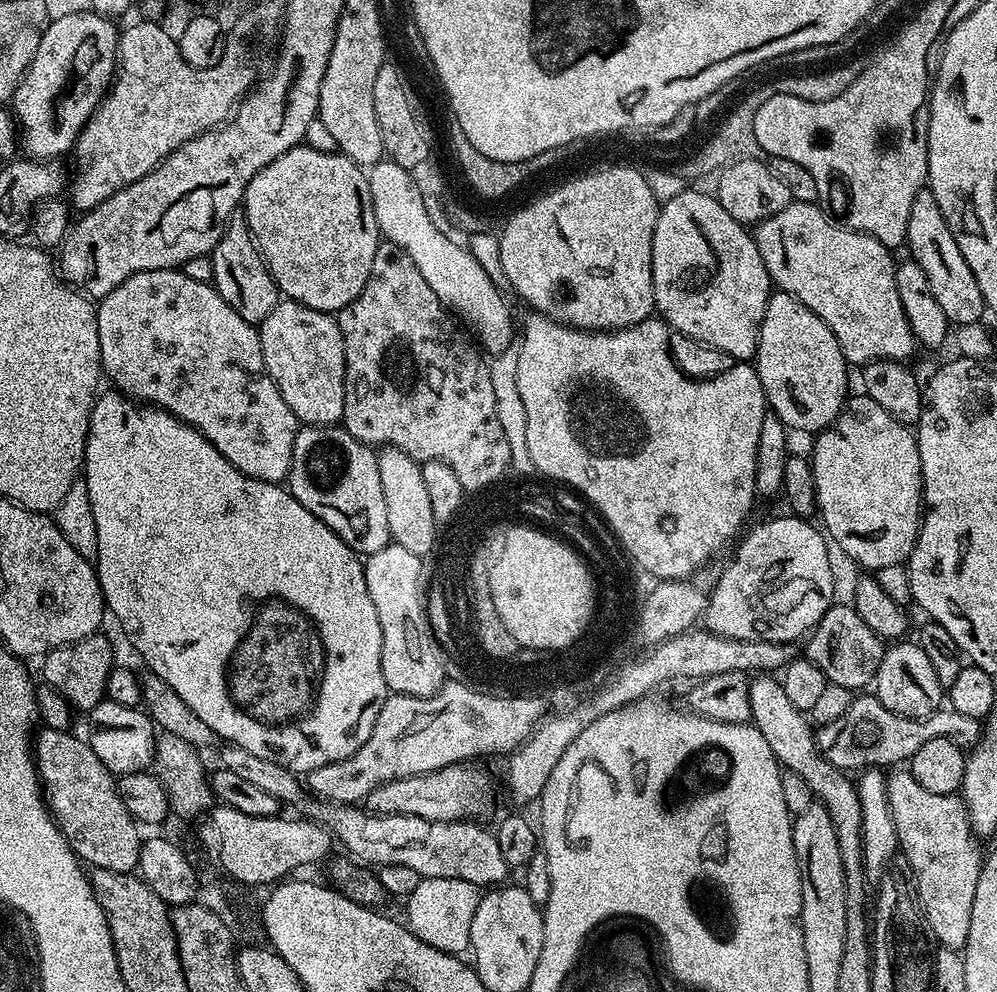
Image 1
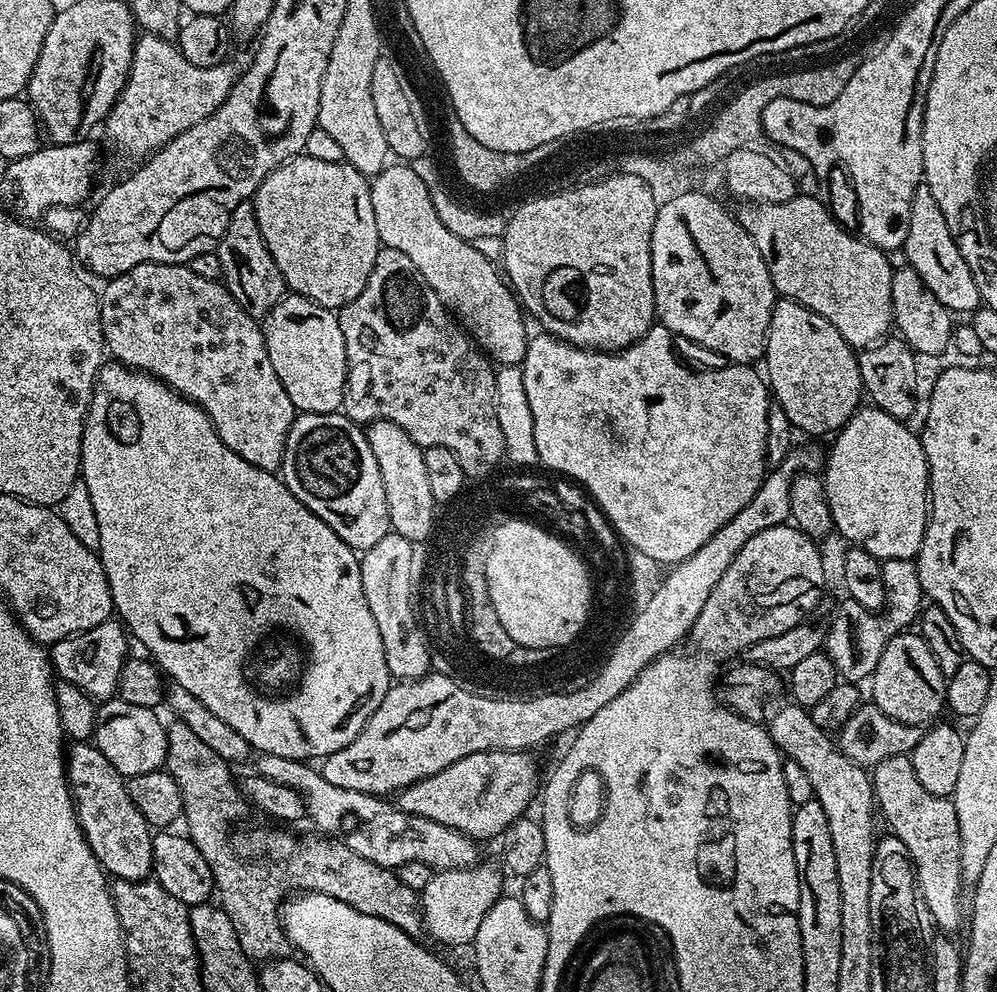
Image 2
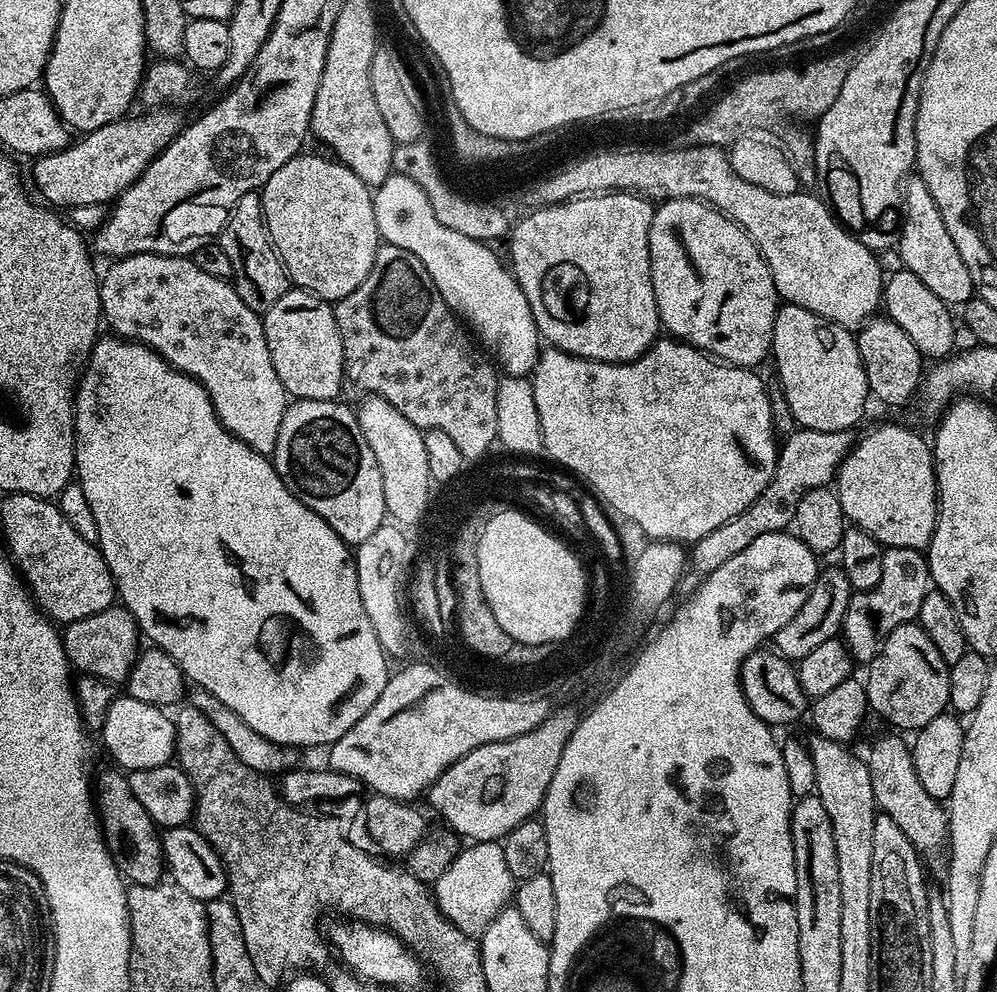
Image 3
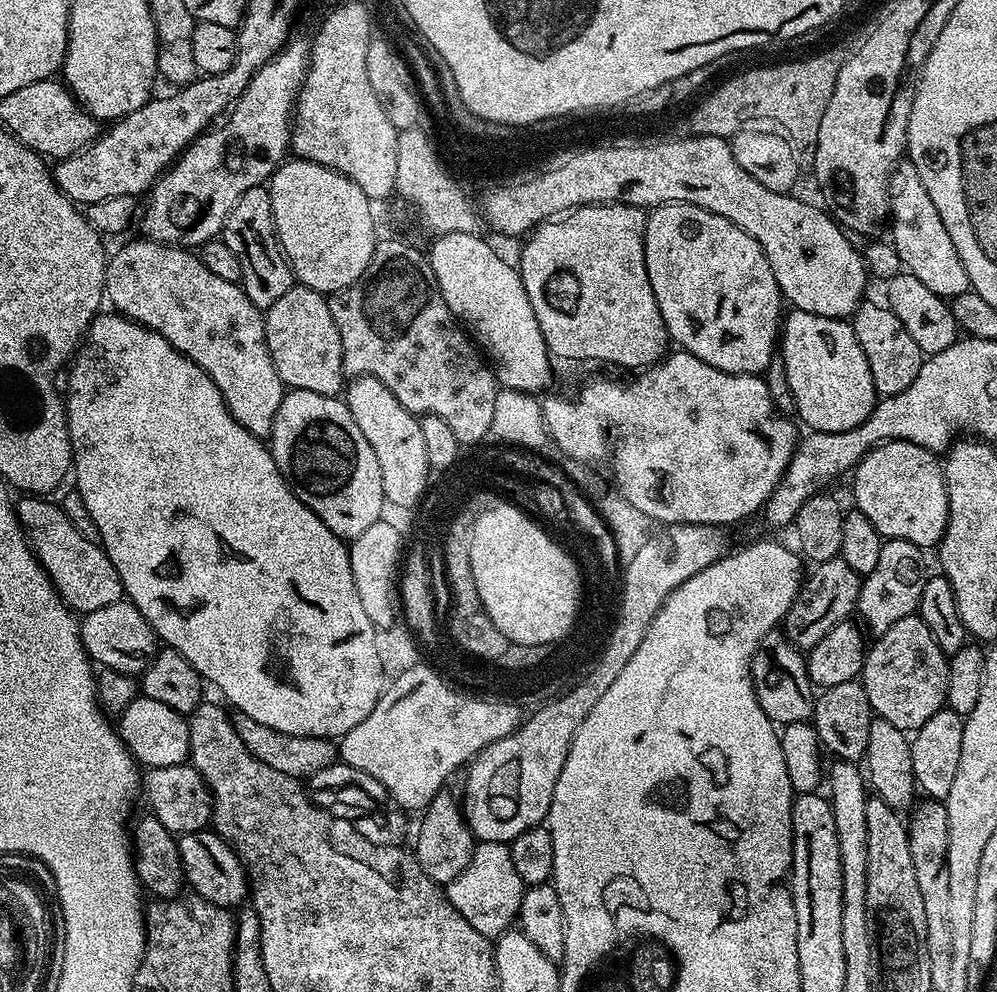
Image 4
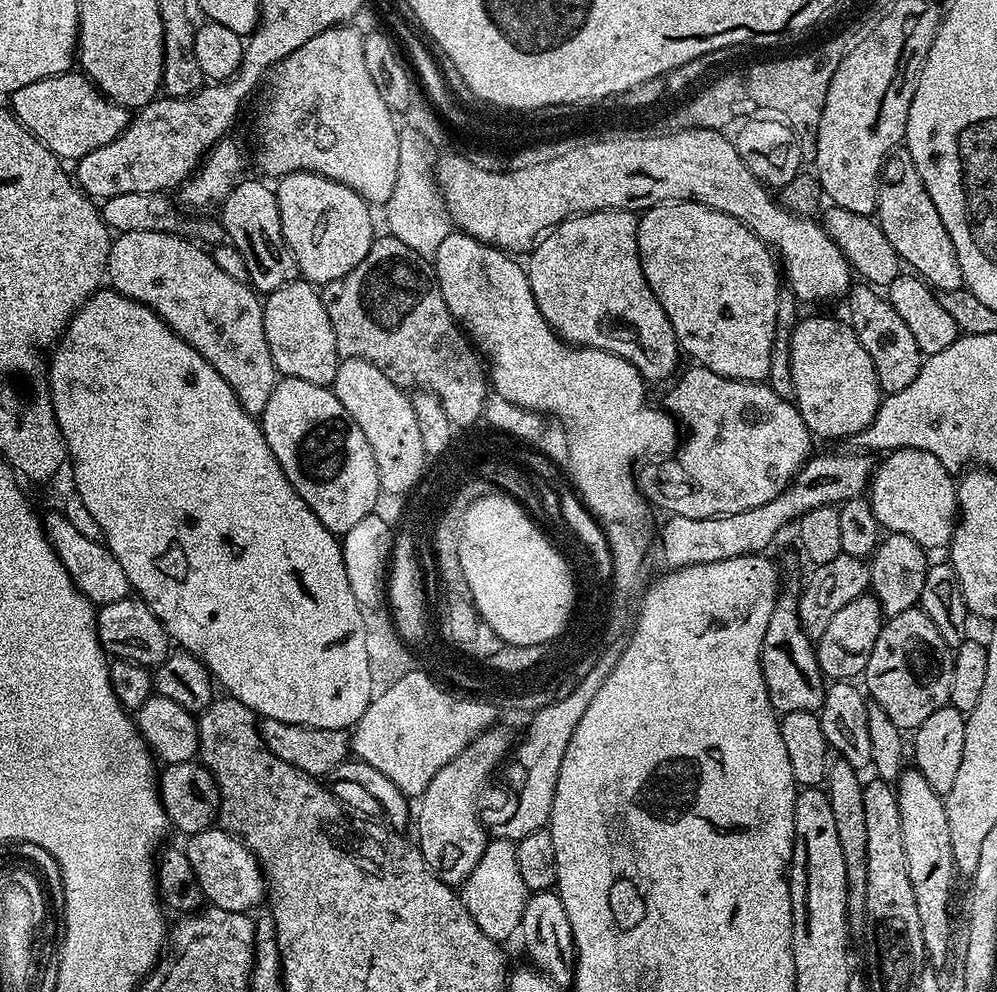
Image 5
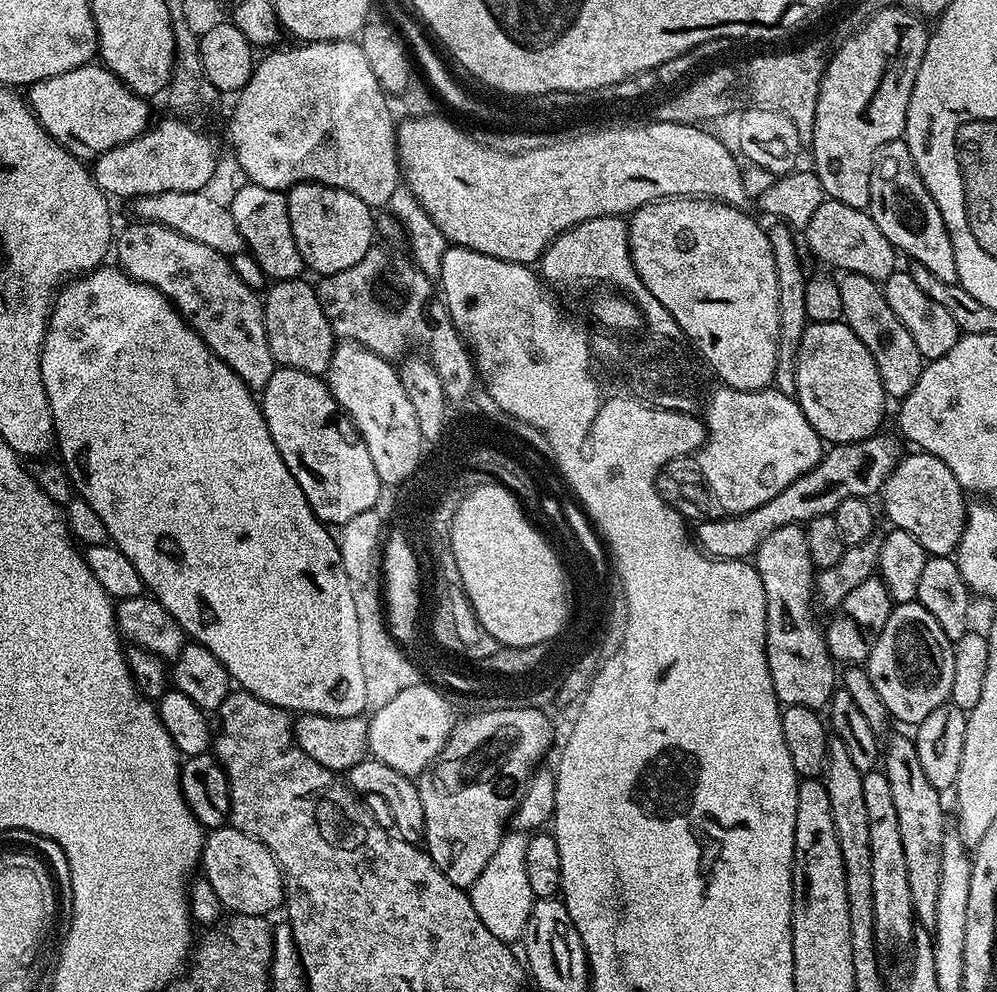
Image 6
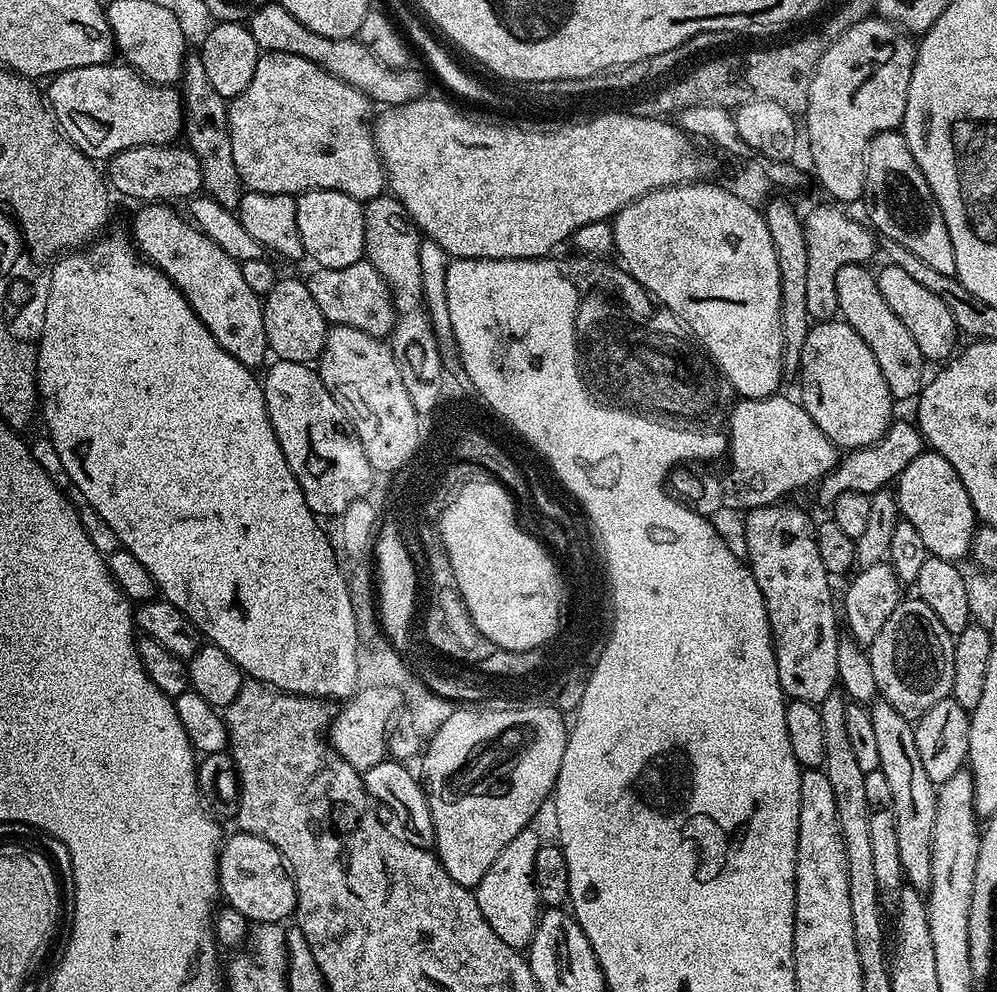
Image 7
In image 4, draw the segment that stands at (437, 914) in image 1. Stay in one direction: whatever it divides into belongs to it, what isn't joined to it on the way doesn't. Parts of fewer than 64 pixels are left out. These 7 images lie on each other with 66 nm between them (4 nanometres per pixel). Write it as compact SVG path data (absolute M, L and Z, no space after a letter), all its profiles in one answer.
M480 842L473 847L472 860L466 866L466 870L446 885L446 895L448 903L454 906L458 914L462 914L462 918L466 918L466 922L470 922L470 926L474 926L474 930L478 930L478 934L495 938L509 931L517 923L525 887L522 878L518 878L518 870L514 870L509 845Z

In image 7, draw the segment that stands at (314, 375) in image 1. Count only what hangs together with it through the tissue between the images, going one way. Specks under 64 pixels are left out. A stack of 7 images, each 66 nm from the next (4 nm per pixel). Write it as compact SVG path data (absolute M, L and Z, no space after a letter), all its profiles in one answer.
M277 279L274 290L263 297L264 325L271 355L278 360L289 360L299 364L312 364L319 361L330 327L322 310L310 295L307 283L301 280Z

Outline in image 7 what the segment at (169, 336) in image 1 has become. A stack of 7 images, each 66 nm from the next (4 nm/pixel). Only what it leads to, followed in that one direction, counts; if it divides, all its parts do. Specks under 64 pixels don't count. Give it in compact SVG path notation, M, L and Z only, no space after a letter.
M148 202L136 212L132 220L130 239L139 255L147 263L160 268L162 274L186 298L186 302L198 314L198 318L214 334L218 346L226 350L238 362L255 369L265 363L264 355L270 349L264 325L264 305L261 297L250 290L242 278L240 261L230 258L218 242L202 234L191 220L175 212L175 207L164 202Z

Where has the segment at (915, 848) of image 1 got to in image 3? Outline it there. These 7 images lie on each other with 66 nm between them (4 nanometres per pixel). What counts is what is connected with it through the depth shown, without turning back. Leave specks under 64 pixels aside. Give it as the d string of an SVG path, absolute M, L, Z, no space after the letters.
M892 734L896 736L884 736L881 740L876 740L872 744L872 749L866 755L866 763L870 770L870 786L874 786L874 798L876 799L877 809L883 815L894 818L894 822L902 829L902 834L910 838L910 842L916 847L917 852L927 854L935 848L943 849L948 838L948 814L942 807L941 801L930 798L926 794L926 789L922 782L918 782L918 774L914 770L912 761L912 750L909 741L903 740L903 735Z

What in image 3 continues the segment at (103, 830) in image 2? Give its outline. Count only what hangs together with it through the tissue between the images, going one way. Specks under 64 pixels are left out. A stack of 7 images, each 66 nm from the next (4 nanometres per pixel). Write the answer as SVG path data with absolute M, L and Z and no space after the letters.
M123 771L106 772L95 781L94 792L98 797L98 815L104 830L104 839L116 859L116 867L120 869L125 881L132 884L150 886L161 883L166 872L166 857L161 829L146 814L142 802L134 798L128 785L128 777Z

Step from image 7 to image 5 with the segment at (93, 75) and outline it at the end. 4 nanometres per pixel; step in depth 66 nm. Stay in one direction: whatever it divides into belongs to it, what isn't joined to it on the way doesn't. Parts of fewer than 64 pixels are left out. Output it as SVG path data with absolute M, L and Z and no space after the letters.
M76 70L30 82L30 86L14 90L10 100L10 111L16 121L64 162L81 160L90 150L114 142L130 119L129 109L102 95L87 76Z

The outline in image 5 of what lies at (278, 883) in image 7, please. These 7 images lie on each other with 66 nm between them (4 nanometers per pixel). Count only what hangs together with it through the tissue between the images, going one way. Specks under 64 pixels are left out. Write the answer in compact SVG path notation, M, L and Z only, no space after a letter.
M213 826L201 832L191 833L187 840L186 851L190 866L194 870L194 878L202 890L205 901L211 907L251 913L252 907L259 900L265 899L264 872L260 869L256 855L238 837L219 826Z

